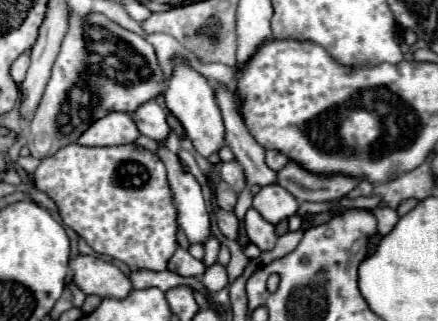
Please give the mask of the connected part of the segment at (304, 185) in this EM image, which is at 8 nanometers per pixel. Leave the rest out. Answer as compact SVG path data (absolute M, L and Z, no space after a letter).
M289 162L279 170L279 186L291 192L299 202L329 202L349 194L357 186L357 178L345 178L345 174L333 174L333 178L321 178L321 174L309 174L297 162Z

